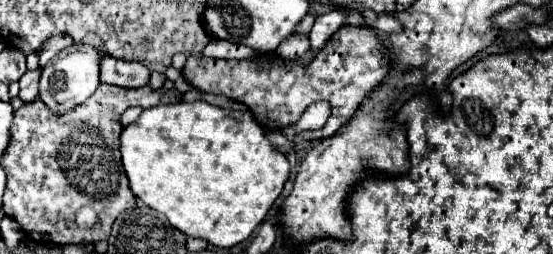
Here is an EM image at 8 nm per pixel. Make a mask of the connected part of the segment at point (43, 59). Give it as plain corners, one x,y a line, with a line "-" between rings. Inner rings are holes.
56,35
56,37
52,37
52,39
48,39
40,49
38,49
38,59
40,59
40,63
44,65
44,63
48,63
62,47
68,47
70,43
74,43
70,37
66,37
66,35

